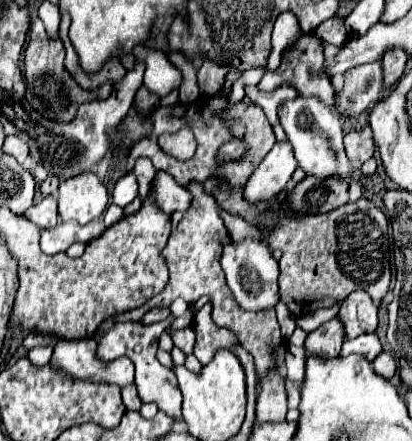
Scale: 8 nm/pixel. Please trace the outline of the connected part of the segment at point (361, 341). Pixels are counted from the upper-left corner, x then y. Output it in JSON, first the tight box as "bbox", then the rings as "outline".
{"bbox":[339,333,381,361],"outline":[[[365,333],[365,335],[359,335],[351,341],[345,341],[343,347],[341,347],[339,357],[351,355],[351,353],[359,353],[359,355],[367,357],[369,361],[373,361],[381,353],[381,343],[379,343],[375,333]]]}

